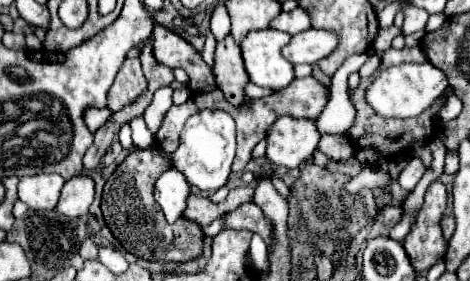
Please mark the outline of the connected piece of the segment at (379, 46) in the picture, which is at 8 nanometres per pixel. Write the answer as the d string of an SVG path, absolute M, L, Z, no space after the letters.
M390 26L390 28L380 28L378 30L378 34L376 34L376 38L374 38L374 50L378 52L378 54L382 54L384 50L388 50L391 47L392 40L396 38L396 36L402 36L402 32L396 28L396 26Z

